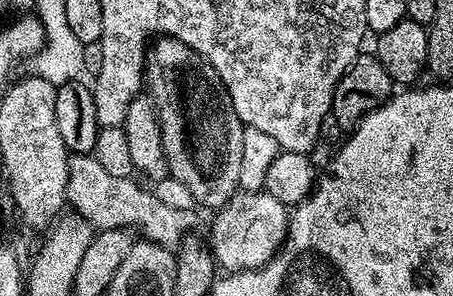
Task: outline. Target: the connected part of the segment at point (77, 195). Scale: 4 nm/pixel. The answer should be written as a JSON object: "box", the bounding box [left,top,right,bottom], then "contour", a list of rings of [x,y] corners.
{"box":[67,154,196,246],"contour":[[[75,154],[67,162],[67,204],[70,205],[87,224],[96,229],[105,228],[130,228],[134,230],[142,239],[153,240],[156,244],[166,244],[175,246],[182,241],[183,237],[192,231],[195,224],[196,213],[192,210],[175,210],[170,206],[165,206],[155,197],[150,187],[142,188],[139,184],[134,184],[131,176],[116,178],[115,175],[107,173],[101,162],[97,162],[94,154]]]}

